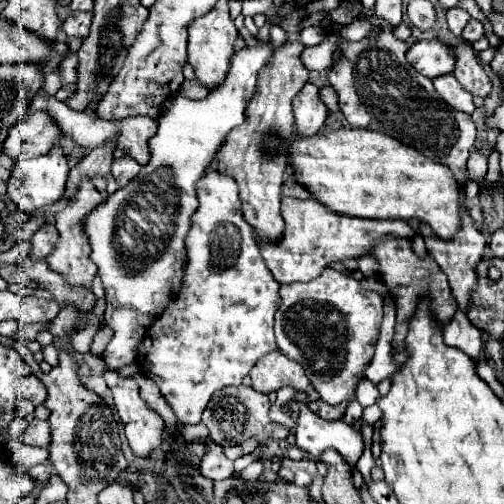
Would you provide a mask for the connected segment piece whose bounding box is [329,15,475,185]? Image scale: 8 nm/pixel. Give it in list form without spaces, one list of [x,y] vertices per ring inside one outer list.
[[[375,15],[371,17],[371,21],[373,21],[371,33],[381,29],[377,37],[361,39],[359,43],[343,43],[343,59],[339,63],[333,63],[333,71],[329,73],[329,85],[337,91],[337,97],[339,97],[339,111],[345,115],[345,121],[349,127],[375,129],[375,131],[387,133],[389,137],[399,139],[401,143],[417,147],[419,151],[433,151],[441,159],[441,163],[451,167],[459,185],[463,185],[467,179],[465,163],[475,143],[475,123],[471,121],[469,115],[449,107],[433,89],[433,81],[421,75],[419,71],[415,71],[411,63],[407,63],[405,51],[409,49],[409,45],[405,41],[399,41],[387,25],[381,27]]]

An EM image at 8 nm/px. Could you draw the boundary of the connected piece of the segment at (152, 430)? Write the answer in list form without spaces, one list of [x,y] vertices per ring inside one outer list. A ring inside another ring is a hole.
[[[109,369],[103,373],[103,377],[107,381],[107,387],[113,391],[115,407],[117,407],[117,413],[119,413],[123,425],[125,425],[125,435],[127,435],[129,447],[135,451],[135,455],[147,457],[155,447],[161,445],[161,435],[163,435],[163,429],[165,429],[161,415],[155,413],[153,409],[149,409],[147,403],[141,399],[139,385],[133,377],[127,377],[127,375],[121,375],[119,371],[109,371]]]

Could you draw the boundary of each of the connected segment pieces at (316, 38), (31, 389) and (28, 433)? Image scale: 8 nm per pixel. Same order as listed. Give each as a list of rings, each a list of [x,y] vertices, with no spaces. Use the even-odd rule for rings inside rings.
[[[307,27],[299,35],[301,35],[301,43],[305,45],[319,45],[323,41],[323,35],[319,35],[319,27]]]
[[[25,375],[23,379],[19,379],[15,383],[15,395],[31,401],[33,405],[41,405],[45,401],[45,397],[47,397],[47,391],[45,391],[43,383],[35,375]]]
[[[33,419],[33,421],[27,425],[27,429],[25,429],[21,441],[27,443],[27,445],[47,447],[49,441],[51,441],[51,435],[49,435],[49,423],[47,423],[47,421],[37,421],[37,419]]]

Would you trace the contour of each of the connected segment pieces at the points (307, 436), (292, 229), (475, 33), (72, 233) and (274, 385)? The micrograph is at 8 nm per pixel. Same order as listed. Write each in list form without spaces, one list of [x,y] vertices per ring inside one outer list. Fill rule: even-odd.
[[[287,401],[281,409],[295,419],[295,443],[297,447],[319,455],[323,449],[337,449],[345,461],[355,467],[363,453],[361,433],[343,421],[327,421],[315,415],[303,401]]]
[[[281,199],[281,215],[285,219],[285,231],[277,243],[259,243],[261,255],[267,261],[273,277],[279,283],[311,281],[329,263],[339,263],[343,259],[357,259],[369,255],[373,243],[383,235],[413,237],[415,231],[405,221],[375,221],[375,219],[355,219],[347,215],[337,215],[329,207],[321,207],[317,199]]]
[[[471,19],[469,23],[467,23],[467,27],[465,27],[465,33],[463,33],[463,39],[465,41],[477,41],[481,35],[483,35],[483,23],[481,21],[477,21],[477,19]]]
[[[83,181],[81,187],[79,187],[79,193],[77,193],[75,199],[73,199],[73,203],[71,203],[65,211],[57,213],[57,217],[55,217],[55,229],[59,231],[61,239],[59,239],[59,243],[57,243],[57,249],[47,257],[47,263],[49,263],[49,267],[51,267],[53,271],[57,271],[71,287],[91,289],[93,279],[95,279],[95,275],[97,275],[97,267],[95,267],[95,265],[91,263],[91,259],[89,259],[89,241],[87,241],[87,235],[85,235],[83,229],[81,229],[81,221],[83,221],[83,217],[85,217],[95,205],[99,205],[101,201],[103,201],[103,197],[101,197],[101,193],[93,187],[93,183],[91,183],[91,181]]]
[[[271,351],[269,355],[263,355],[251,369],[251,385],[255,391],[269,393],[277,391],[285,385],[295,387],[297,391],[309,391],[309,379],[299,367],[299,363],[293,363],[291,359],[285,359],[281,351]]]

